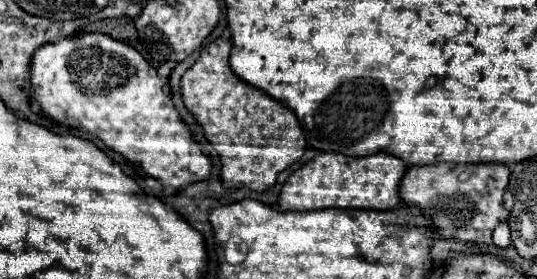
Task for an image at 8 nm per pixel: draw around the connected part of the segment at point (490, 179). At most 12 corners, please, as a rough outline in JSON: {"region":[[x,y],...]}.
{"region":[[503,163],[413,165],[399,191],[441,239],[491,243]]}

